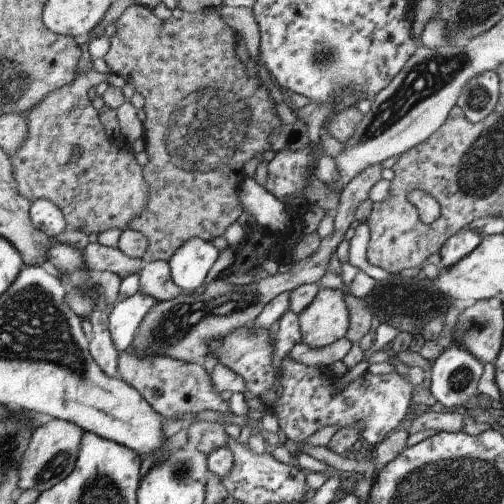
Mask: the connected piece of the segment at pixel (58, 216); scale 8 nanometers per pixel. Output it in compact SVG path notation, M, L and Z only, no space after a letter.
M41 197L27 203L27 218L35 230L54 237L67 229L64 214L54 202Z

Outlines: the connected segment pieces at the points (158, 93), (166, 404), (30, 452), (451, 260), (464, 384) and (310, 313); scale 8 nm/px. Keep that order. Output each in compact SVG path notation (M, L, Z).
M137 4L129 5L116 20L115 31L112 41L109 43L109 49L102 56L109 68L109 72L122 76L126 82L130 82L135 91L144 98L142 106L145 114L145 120L142 121L142 139L145 146L144 151L147 153L147 163L142 166L142 177L148 186L147 202L141 207L138 215L132 216L128 222L128 228L132 231L139 232L146 240L146 247L140 256L142 264L154 260L168 261L174 250L189 237L199 237L201 240L211 242L214 236L222 234L225 227L235 221L237 216L241 214L240 204L236 199L236 186L239 180L245 177L242 168L243 163L258 154L263 156L264 152L269 150L268 134L281 122L274 114L272 101L267 96L267 91L262 85L261 80L257 78L255 72L247 67L240 67L237 63L237 54L235 54L236 38L235 31L228 27L221 19L217 9L205 9L196 13L183 12L181 18L174 19L169 17L160 20L155 17L150 10L140 7Z
M131 344L117 352L117 377L132 386L163 419L181 414L196 414L202 410L229 412L229 403L223 402L211 385L207 365L201 366L192 361L182 361L165 355L141 356Z
M52 419L35 428L19 463L17 484L19 492L34 488L42 493L63 480L63 477L73 470L84 432L85 430L78 424L63 419Z
M465 228L447 238L437 252L440 256L440 264L437 266L439 271L451 268L466 257L479 244L481 237L475 231Z
M446 340L447 344L441 353L435 358L429 367L429 392L442 405L451 407L454 405L464 406L468 398L477 393L476 382L481 376L484 363L475 358L463 345L455 341Z
M319 287L315 298L297 315L300 342L311 347L331 344L348 329L348 312L338 289Z

